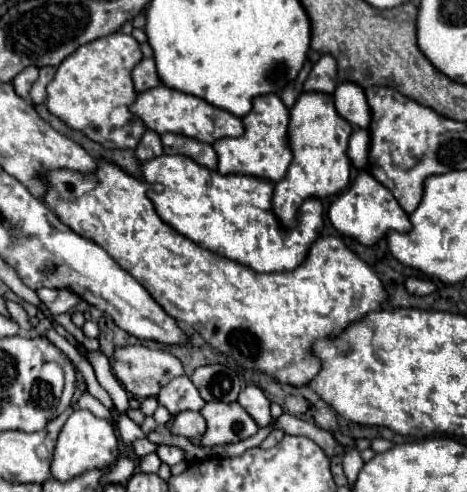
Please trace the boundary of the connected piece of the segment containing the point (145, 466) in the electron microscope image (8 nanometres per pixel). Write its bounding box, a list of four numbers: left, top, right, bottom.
[140,452,162,474]

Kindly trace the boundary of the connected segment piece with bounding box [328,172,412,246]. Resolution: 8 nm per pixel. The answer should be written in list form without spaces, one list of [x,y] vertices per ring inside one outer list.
[[[360,172],[358,178],[352,182],[352,186],[334,198],[334,202],[328,208],[328,218],[340,234],[350,236],[366,246],[376,244],[390,230],[396,230],[396,232],[410,232],[412,230],[408,214],[398,206],[396,198],[390,194],[390,190],[386,190],[368,172]]]

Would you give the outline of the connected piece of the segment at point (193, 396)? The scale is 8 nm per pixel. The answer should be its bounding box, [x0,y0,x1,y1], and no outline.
[156,376,206,414]

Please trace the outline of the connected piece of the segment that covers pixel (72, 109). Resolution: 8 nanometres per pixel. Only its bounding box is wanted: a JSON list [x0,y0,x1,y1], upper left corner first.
[48,32,146,148]

